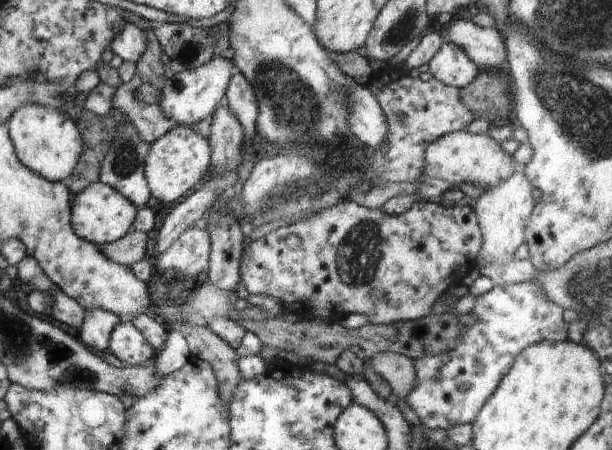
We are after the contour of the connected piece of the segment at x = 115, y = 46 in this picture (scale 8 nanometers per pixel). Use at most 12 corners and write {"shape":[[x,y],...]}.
{"shape":[[122,24],[110,49],[124,62],[140,62],[148,46],[146,32]]}

